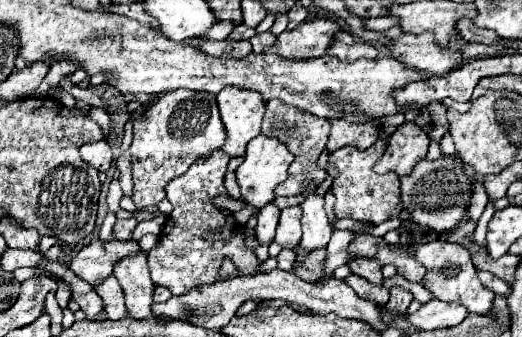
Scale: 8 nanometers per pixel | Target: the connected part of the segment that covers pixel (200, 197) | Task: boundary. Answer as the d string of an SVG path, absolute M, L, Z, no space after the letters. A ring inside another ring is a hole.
M214 150L206 160L196 160L186 174L170 180L166 186L174 210L166 220L158 246L148 252L148 268L152 282L168 288L174 296L186 294L194 286L216 282L220 260L224 256L234 260L240 274L256 274L258 260L254 252L244 246L244 228L236 224L228 210L210 204L212 196L226 194L224 174L228 160L230 156L226 156L226 152Z

